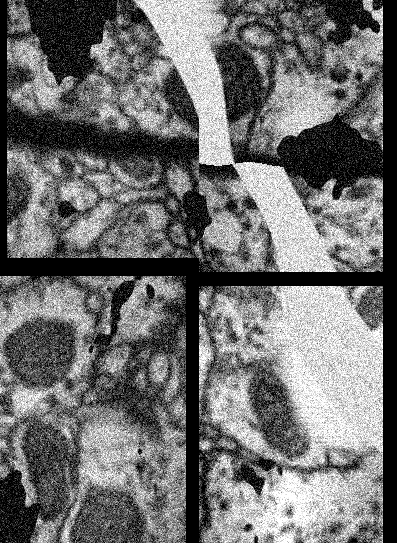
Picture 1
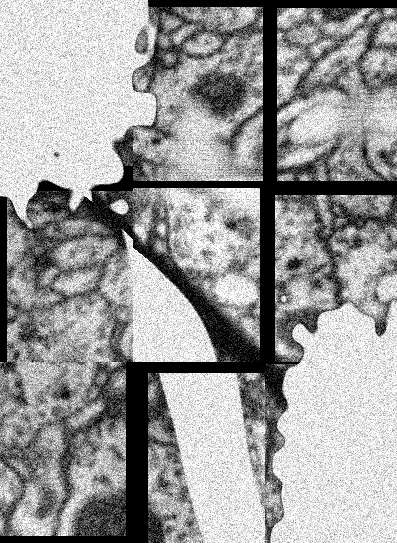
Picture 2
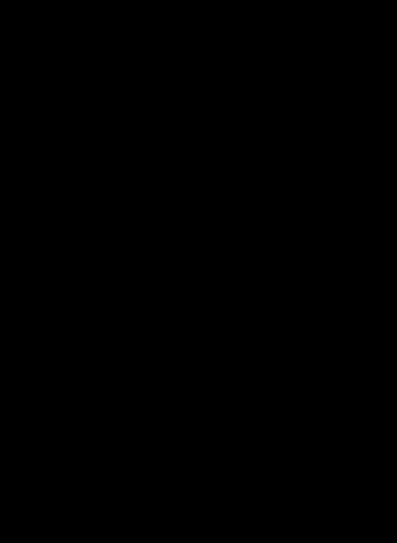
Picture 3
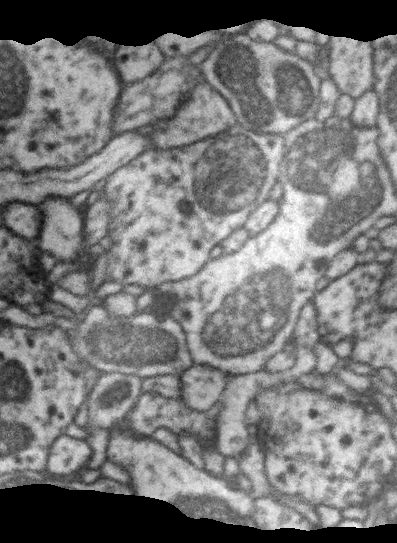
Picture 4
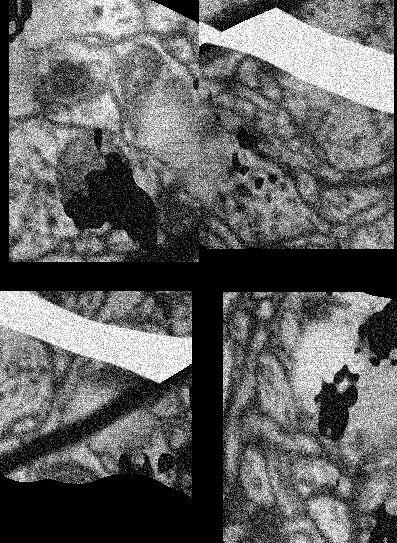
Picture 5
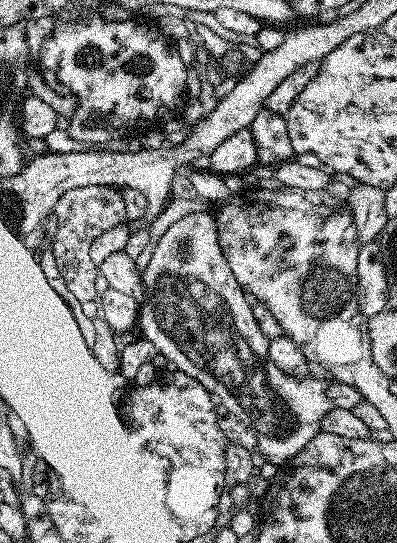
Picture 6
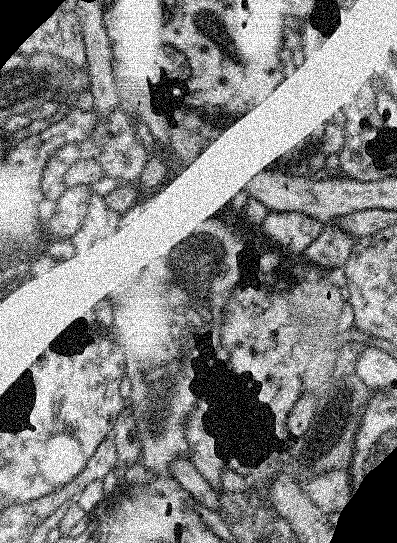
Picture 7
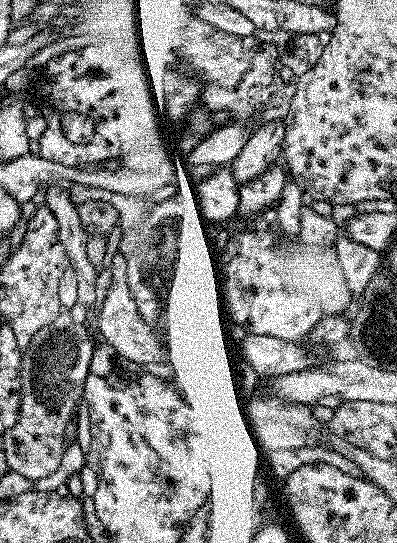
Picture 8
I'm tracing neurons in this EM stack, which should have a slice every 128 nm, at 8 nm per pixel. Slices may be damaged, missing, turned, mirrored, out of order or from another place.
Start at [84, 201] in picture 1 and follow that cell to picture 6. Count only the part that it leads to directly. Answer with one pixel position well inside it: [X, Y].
[119, 270]

